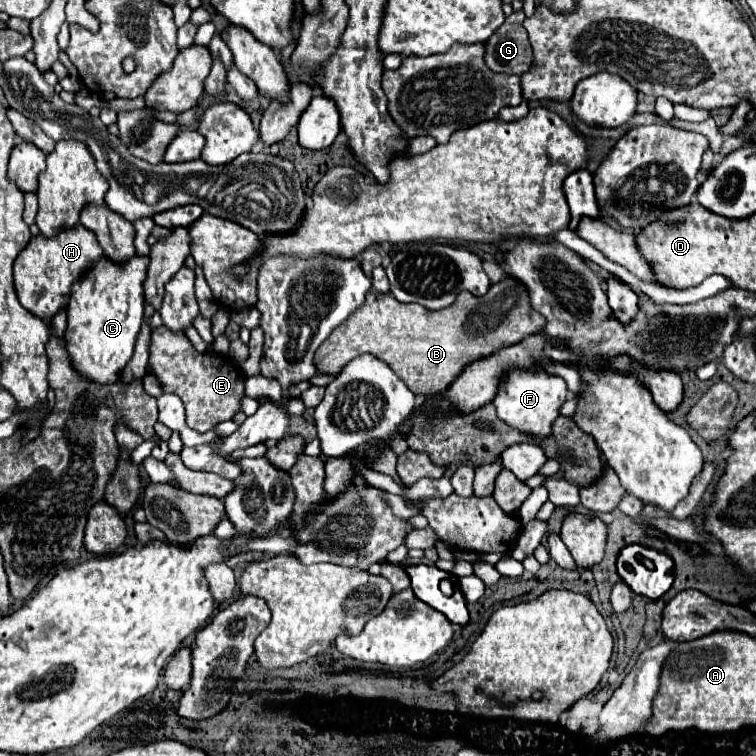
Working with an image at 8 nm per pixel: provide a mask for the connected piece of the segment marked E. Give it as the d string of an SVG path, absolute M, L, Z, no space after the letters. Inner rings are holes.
M155 328L149 344L149 372L159 380L159 386L167 394L177 394L185 404L187 426L197 432L213 430L219 422L231 420L241 412L241 398L245 396L245 374L239 364L229 356L215 350L197 352L183 332L171 332L169 328Z

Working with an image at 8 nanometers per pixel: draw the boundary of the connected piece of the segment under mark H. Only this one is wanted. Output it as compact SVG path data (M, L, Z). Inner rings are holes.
M81 224L65 232L59 232L53 238L45 238L41 234L31 238L27 248L17 256L13 264L15 292L21 306L41 320L51 320L57 312L67 308L67 300L71 296L71 284L79 280L83 272L91 268L95 260L99 260L99 256L103 256L99 242Z

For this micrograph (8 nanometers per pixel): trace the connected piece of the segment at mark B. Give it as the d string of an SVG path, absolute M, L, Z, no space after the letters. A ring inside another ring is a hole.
M513 278L493 284L481 298L461 292L457 300L443 310L427 310L419 304L401 304L391 294L371 290L363 308L357 308L315 352L319 374L337 376L349 360L361 354L373 354L387 362L413 394L435 396L463 372L463 368L481 356L491 356L503 346L513 346L533 332L541 332L545 318L529 304L527 290Z

